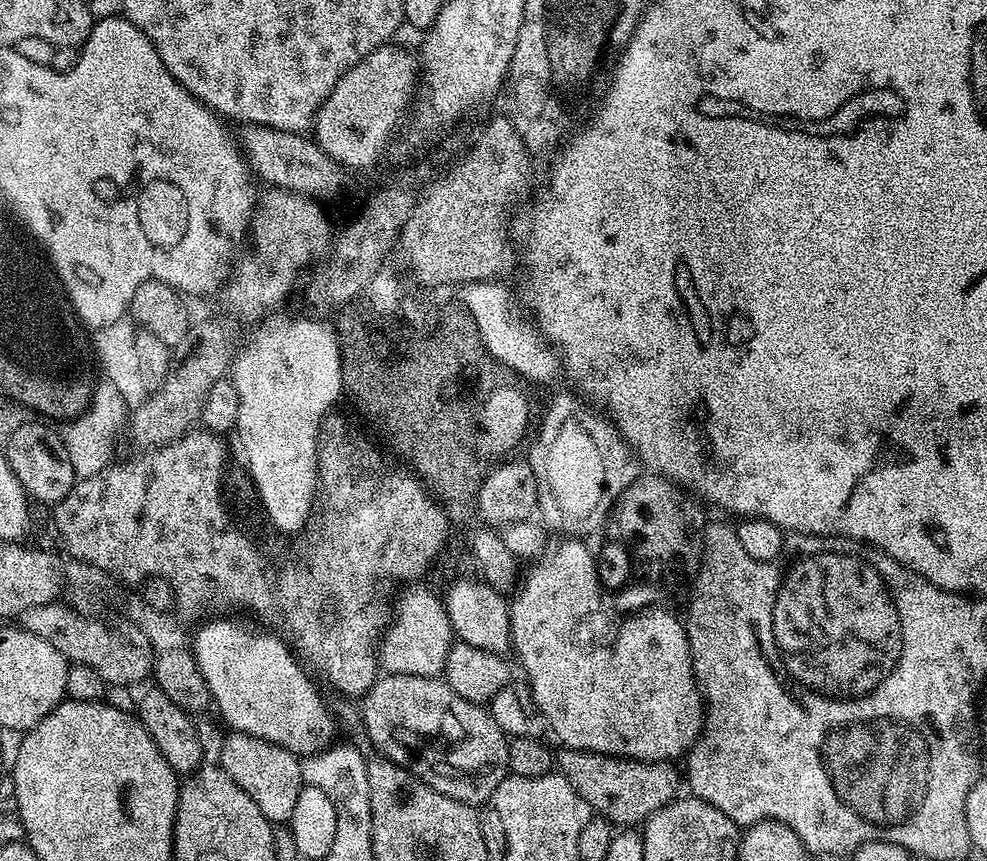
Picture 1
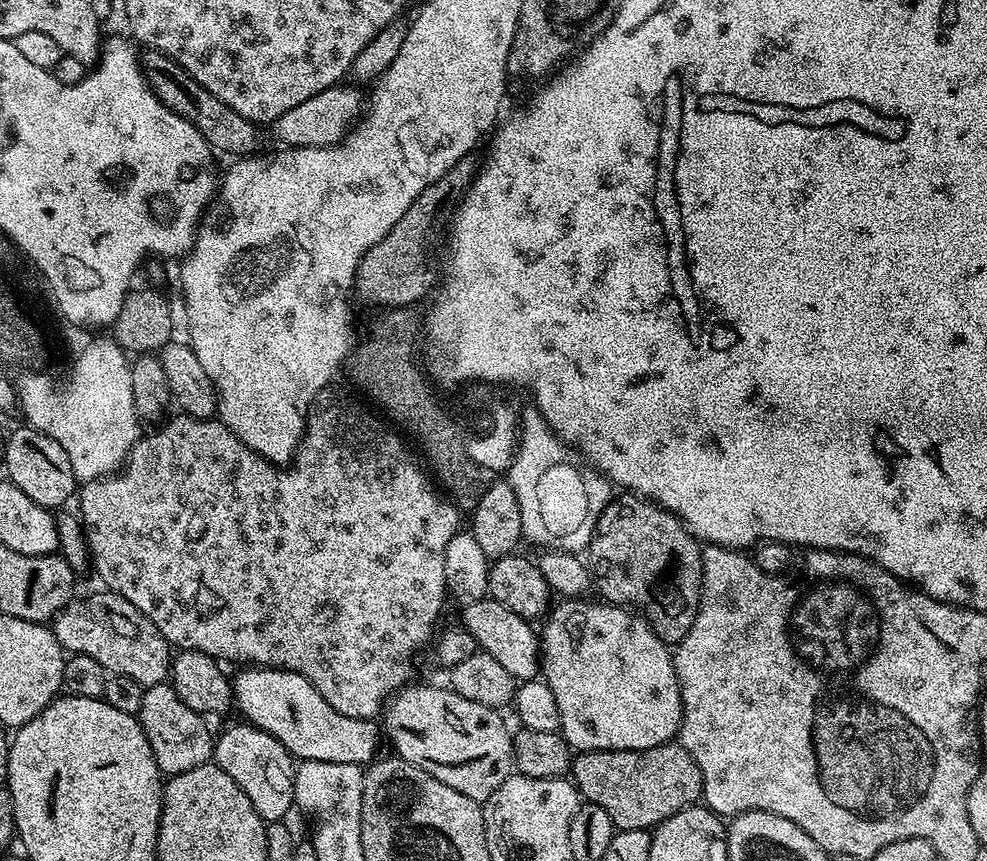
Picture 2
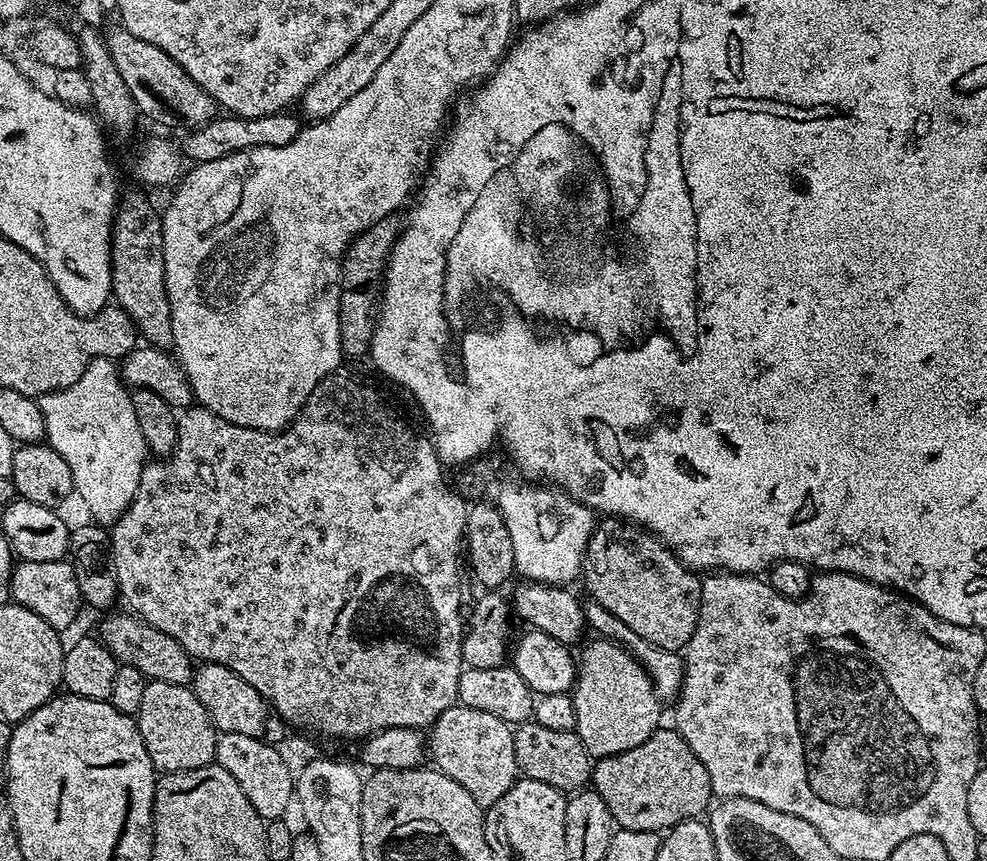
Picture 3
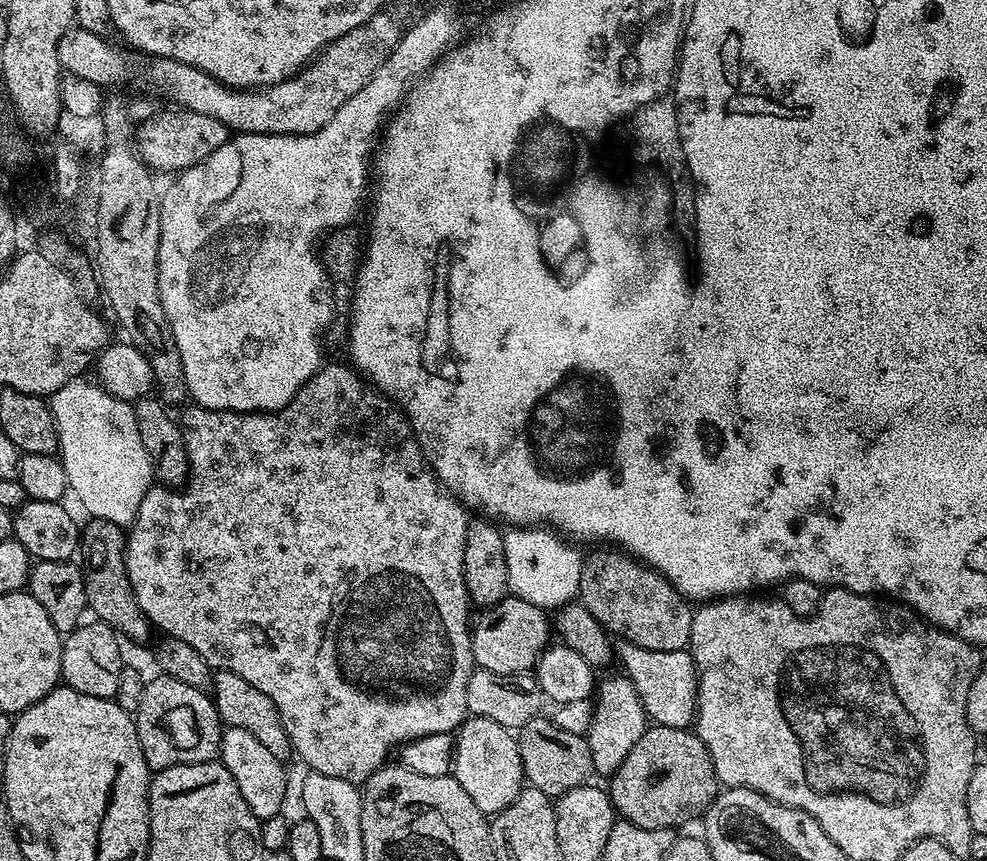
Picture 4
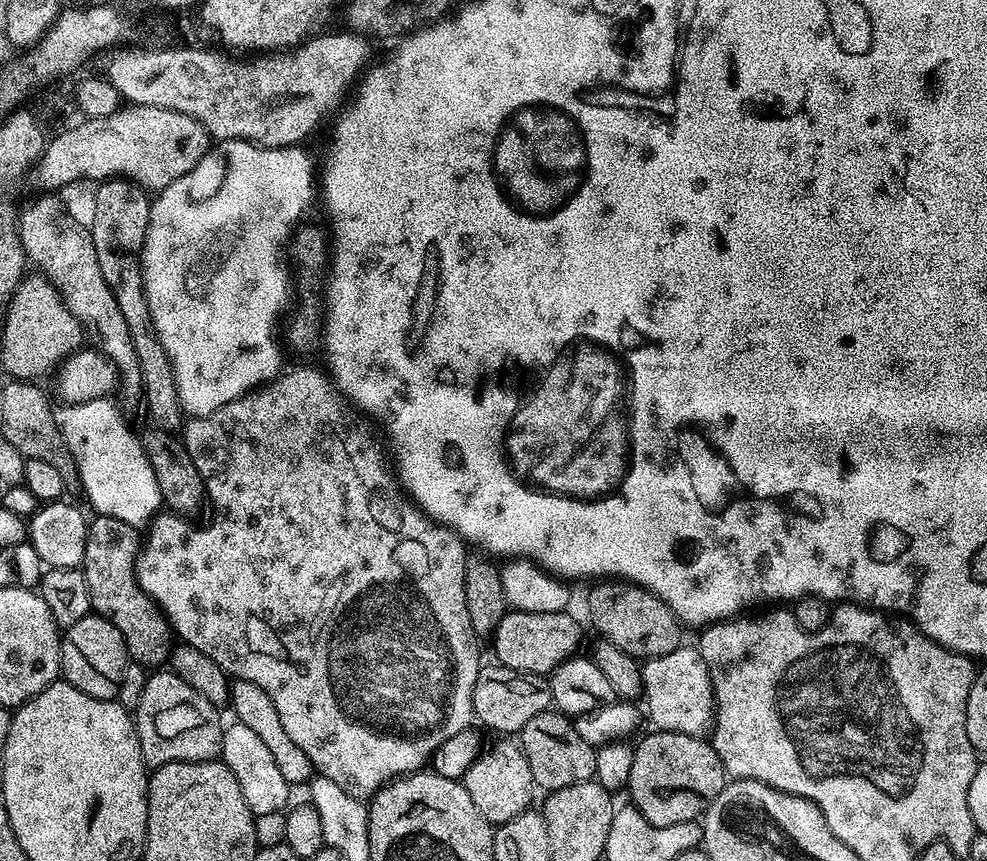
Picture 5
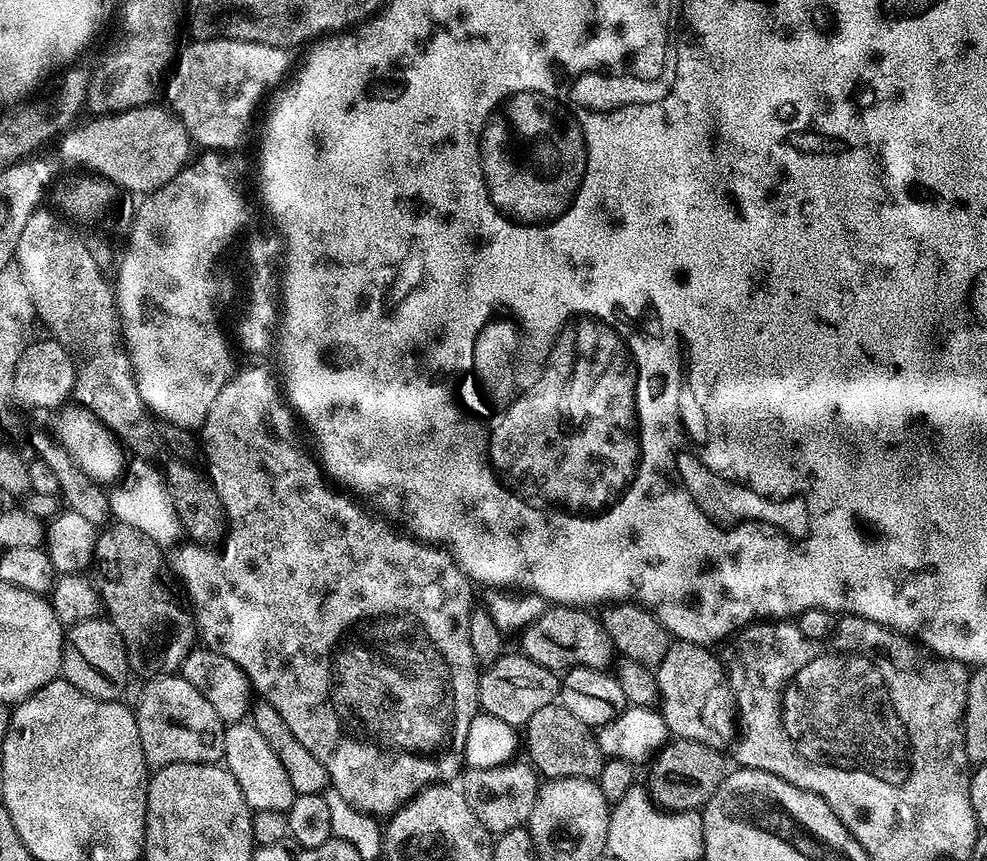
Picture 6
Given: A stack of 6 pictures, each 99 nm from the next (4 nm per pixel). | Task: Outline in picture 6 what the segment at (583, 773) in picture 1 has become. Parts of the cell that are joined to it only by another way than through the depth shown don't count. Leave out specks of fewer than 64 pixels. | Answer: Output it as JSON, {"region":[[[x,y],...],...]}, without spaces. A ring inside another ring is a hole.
{"region":[[[673,739],[656,753],[651,761],[646,787],[649,796],[665,810],[700,810],[724,781],[725,753],[702,742]]]}

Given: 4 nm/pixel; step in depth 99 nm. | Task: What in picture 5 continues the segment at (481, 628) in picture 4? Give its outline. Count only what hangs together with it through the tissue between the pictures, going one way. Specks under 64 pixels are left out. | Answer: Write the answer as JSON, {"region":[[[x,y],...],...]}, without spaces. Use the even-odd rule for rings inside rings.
{"region":[[[505,611],[496,624],[496,656],[503,667],[511,672],[527,672],[534,676],[547,677],[562,662],[572,659],[581,651],[580,624],[571,616],[571,611],[563,612],[518,612]]]}

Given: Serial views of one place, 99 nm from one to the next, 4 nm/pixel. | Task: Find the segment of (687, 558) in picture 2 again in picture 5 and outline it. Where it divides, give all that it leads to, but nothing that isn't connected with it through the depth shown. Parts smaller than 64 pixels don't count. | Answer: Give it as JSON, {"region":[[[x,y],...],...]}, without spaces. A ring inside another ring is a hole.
{"region":[[[596,582],[588,592],[588,620],[600,631],[599,635],[609,640],[618,650],[630,654],[641,662],[657,660],[662,654],[670,654],[681,647],[680,631],[682,625],[674,613],[653,592],[639,588],[636,584],[627,582]]]}

